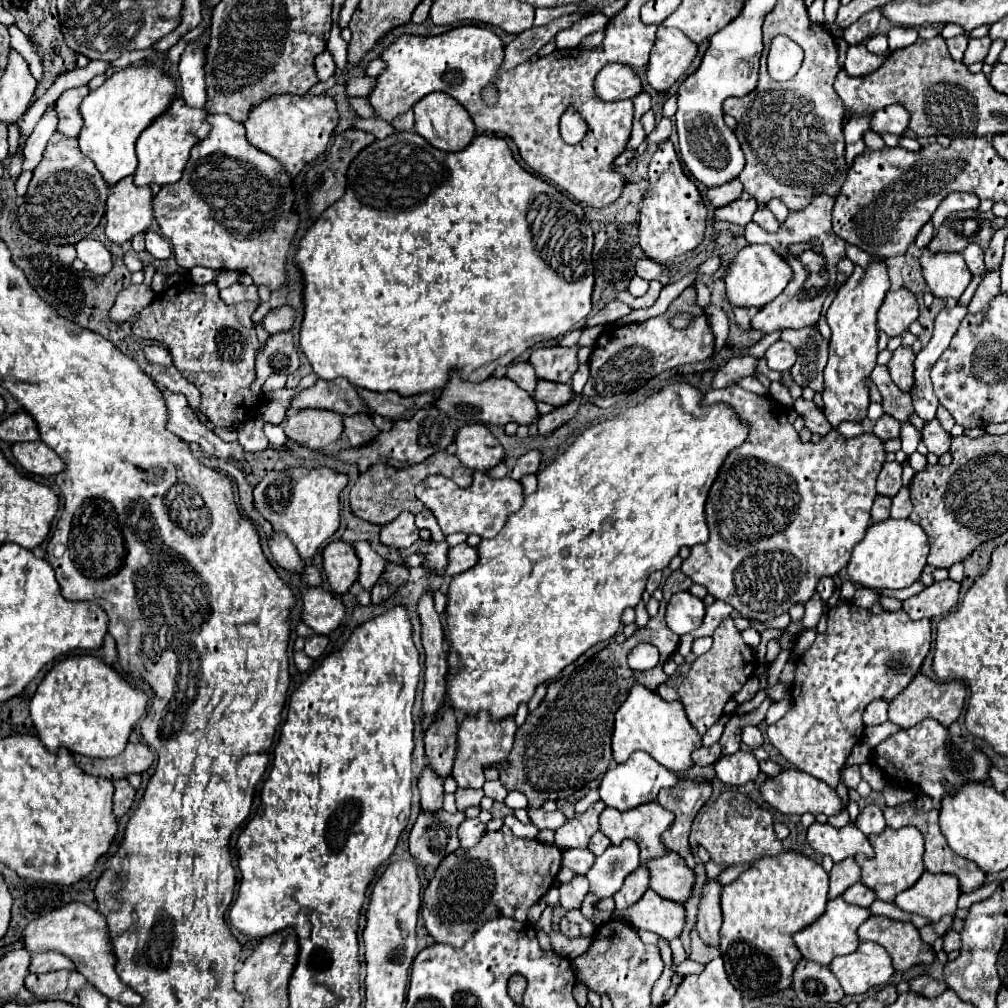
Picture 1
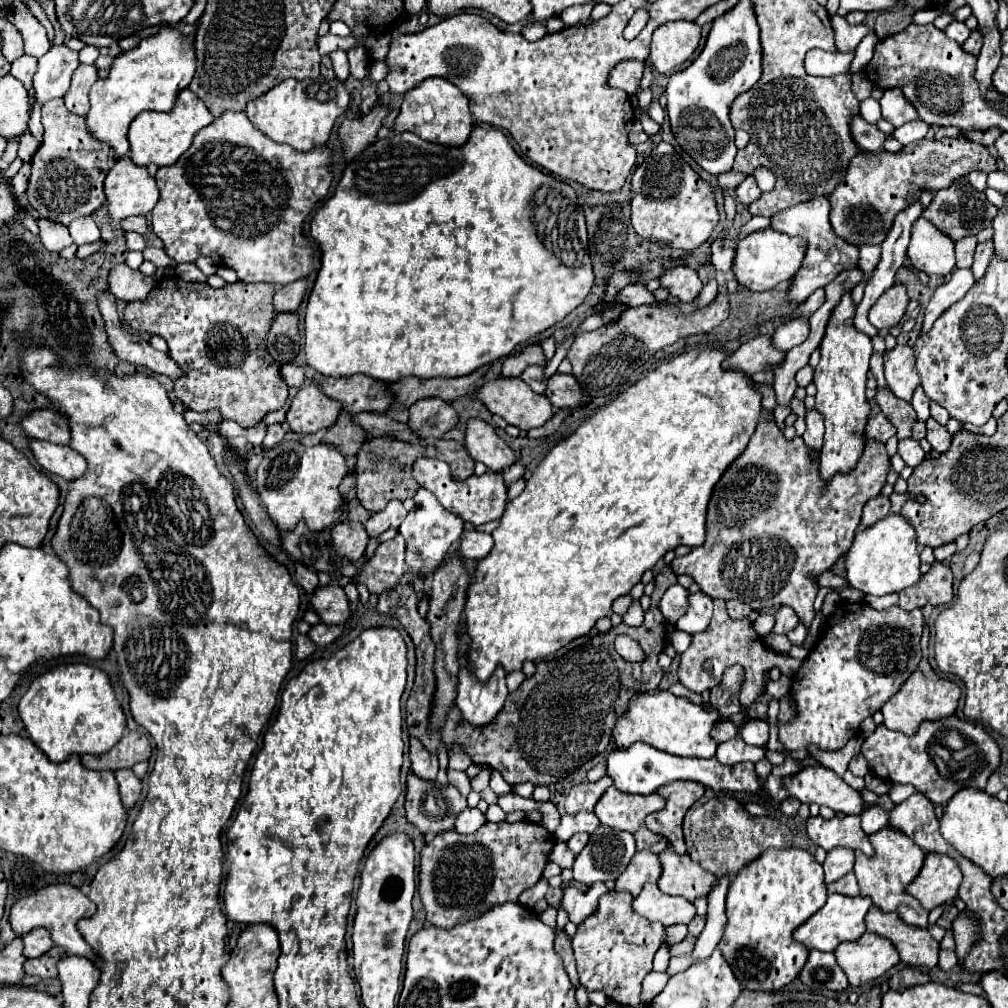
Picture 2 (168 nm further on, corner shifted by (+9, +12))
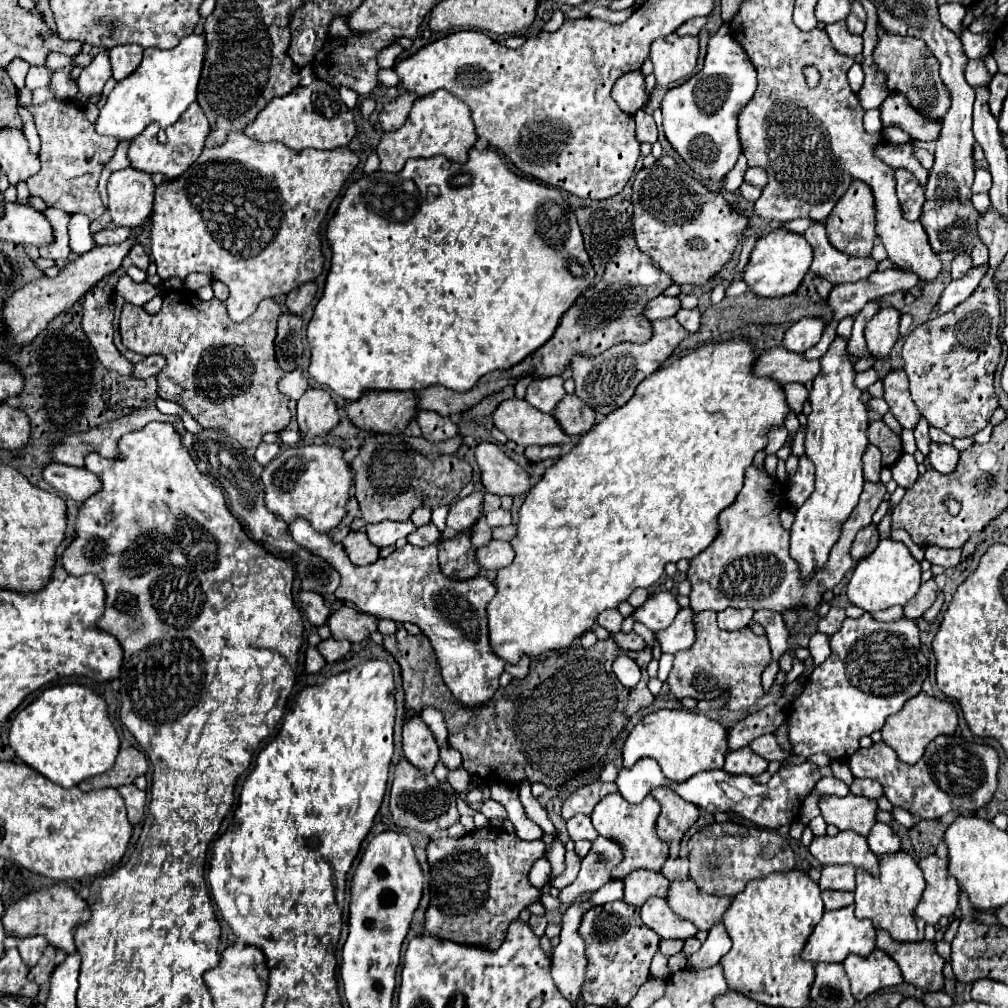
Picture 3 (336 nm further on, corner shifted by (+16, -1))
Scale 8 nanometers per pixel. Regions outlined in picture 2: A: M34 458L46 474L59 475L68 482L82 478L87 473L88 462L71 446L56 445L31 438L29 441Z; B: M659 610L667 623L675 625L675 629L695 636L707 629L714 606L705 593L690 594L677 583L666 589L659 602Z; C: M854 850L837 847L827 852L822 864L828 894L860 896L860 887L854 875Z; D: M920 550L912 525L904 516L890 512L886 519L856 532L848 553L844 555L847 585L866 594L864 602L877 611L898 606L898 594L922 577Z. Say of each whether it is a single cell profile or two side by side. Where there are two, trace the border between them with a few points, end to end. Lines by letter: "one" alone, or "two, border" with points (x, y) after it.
A: one
B: two, border (689, 593), (686, 610), (673, 623)
C: two, border (853, 872), (847, 872), (826, 884)
D: two, border (898, 593), (882, 595), (866, 595)

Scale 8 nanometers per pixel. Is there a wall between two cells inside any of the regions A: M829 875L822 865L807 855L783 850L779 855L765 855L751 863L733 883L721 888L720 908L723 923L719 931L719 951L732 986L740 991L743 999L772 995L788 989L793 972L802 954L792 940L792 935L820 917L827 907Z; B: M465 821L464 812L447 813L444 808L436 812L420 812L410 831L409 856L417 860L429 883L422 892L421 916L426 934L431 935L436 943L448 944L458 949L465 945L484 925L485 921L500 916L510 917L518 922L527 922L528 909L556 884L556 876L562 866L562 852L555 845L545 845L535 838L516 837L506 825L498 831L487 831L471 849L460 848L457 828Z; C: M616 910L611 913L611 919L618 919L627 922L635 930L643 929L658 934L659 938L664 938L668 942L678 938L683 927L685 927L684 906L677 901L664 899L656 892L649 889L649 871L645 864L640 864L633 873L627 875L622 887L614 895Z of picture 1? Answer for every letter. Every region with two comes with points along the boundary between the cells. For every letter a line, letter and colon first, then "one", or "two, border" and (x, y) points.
A: one
B: two, border (459, 849), (450, 852), (428, 877)
C: two, border (648, 889), (626, 908), (616, 910)

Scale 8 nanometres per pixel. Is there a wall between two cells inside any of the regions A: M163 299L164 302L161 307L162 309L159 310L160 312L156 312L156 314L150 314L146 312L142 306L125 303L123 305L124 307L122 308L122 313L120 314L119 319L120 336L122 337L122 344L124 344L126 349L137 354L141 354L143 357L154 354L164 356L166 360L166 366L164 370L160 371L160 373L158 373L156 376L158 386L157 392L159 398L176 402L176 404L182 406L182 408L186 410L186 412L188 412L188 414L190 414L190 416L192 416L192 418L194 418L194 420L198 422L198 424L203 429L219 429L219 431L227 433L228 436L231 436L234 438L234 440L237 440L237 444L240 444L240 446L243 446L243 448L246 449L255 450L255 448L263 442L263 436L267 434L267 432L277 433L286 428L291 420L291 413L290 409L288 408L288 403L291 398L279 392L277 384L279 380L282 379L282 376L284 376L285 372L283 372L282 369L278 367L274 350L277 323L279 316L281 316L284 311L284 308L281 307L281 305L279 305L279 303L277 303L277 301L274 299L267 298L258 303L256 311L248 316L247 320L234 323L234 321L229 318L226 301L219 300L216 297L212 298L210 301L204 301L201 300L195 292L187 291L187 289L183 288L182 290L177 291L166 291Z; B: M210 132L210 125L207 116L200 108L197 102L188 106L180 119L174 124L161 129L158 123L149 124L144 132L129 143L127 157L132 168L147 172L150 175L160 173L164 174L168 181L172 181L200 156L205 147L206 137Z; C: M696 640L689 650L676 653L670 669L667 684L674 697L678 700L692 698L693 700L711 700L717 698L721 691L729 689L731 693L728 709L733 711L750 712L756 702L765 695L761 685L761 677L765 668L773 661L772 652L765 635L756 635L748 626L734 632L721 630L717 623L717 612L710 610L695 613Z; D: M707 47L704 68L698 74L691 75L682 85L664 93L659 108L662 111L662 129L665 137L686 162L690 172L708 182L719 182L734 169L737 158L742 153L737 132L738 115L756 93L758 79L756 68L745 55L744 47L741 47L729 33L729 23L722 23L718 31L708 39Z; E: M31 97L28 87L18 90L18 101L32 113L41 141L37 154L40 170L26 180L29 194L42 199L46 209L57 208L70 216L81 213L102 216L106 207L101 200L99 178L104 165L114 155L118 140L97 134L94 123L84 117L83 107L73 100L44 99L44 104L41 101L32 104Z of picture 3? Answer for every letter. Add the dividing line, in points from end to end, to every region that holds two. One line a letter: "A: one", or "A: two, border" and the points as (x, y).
A: one
B: one
C: one
D: one
E: one

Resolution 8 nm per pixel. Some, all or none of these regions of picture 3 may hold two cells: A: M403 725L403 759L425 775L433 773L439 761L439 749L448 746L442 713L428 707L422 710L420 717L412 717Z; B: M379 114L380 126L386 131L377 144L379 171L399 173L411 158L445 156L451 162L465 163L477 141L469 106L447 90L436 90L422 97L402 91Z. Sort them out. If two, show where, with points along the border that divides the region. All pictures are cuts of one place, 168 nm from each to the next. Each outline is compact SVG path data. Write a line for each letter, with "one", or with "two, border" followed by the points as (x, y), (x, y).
A: two, border (421, 716), (430, 732), (439, 748)
B: two, border (417, 97), (411, 104), (402, 125), (394, 130), (386, 131)

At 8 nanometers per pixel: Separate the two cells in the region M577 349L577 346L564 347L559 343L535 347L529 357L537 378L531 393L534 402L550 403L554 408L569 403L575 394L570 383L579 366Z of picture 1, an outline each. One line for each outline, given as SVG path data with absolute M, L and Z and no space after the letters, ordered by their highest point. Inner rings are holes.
M559 343L550 347L537 345L529 357L536 378L570 384L579 366L577 349L577 346L564 347Z
M537 379L534 392L531 393L534 402L550 403L554 408L569 403L574 394L570 384L556 383L544 379Z

